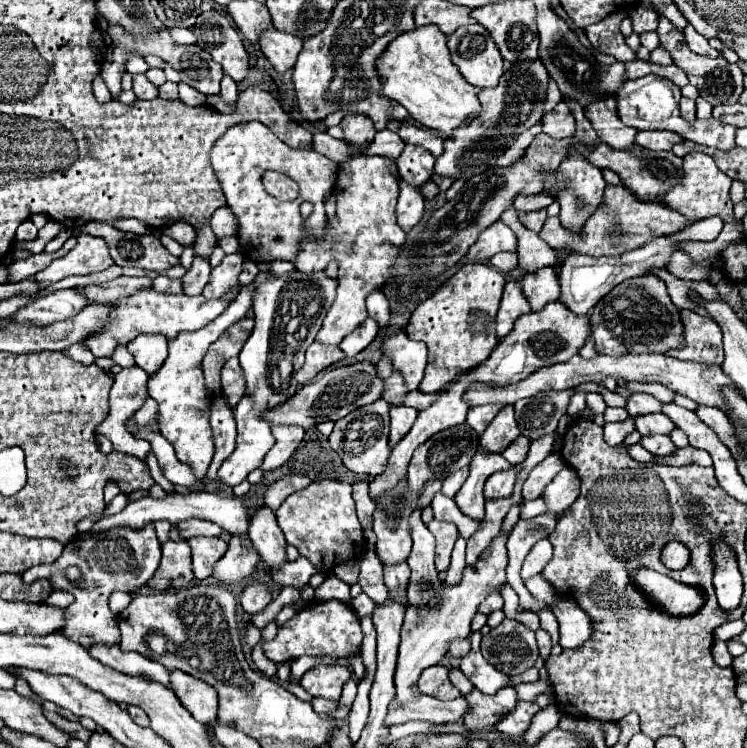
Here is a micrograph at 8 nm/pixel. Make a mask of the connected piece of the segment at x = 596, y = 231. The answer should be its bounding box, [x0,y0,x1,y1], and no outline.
[539,186,693,256]

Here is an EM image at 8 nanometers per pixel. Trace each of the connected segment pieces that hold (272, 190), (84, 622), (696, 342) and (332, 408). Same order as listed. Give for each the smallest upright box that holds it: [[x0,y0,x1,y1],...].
[[263,172,299,200],[23,524,161,644],[667,310,723,364],[263,362,383,430]]

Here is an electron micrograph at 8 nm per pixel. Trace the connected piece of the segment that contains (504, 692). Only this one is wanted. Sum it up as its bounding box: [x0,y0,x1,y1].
[464,686,517,730]

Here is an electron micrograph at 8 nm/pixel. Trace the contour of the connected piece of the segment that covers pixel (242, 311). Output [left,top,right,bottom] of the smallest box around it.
[147,284,255,480]

